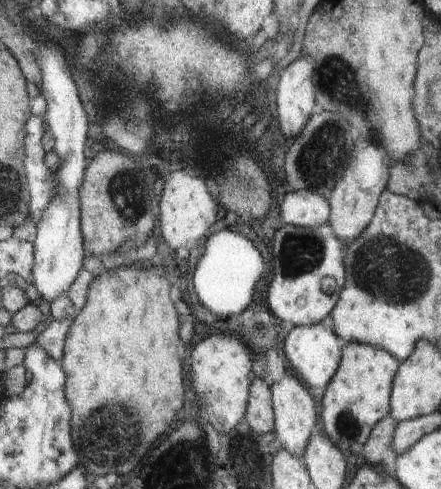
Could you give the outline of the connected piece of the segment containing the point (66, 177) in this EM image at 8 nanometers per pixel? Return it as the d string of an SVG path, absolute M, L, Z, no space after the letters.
M40 40L36 44L36 52L33 52L33 60L41 71L40 95L48 105L45 116L48 128L56 141L53 151L60 159L60 167L53 174L59 195L41 213L36 224L36 236L34 236L36 240L33 243L35 249L33 282L41 295L41 300L46 299L51 304L59 295L67 294L72 282L80 275L86 257L84 234L81 233L81 188L82 176L85 176L84 168L86 168L84 142L86 142L88 124L62 50L52 42Z

